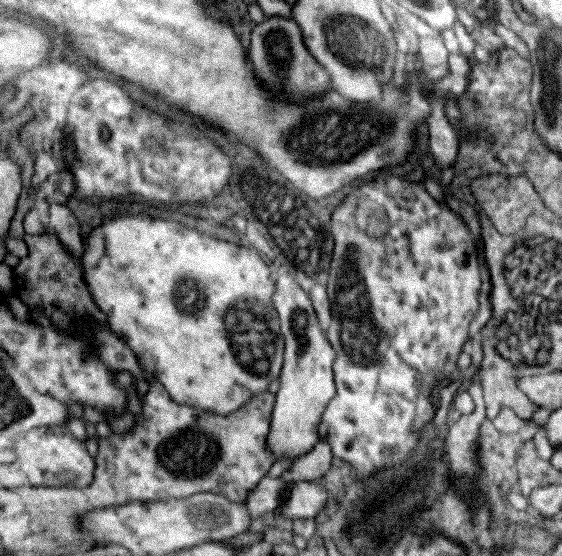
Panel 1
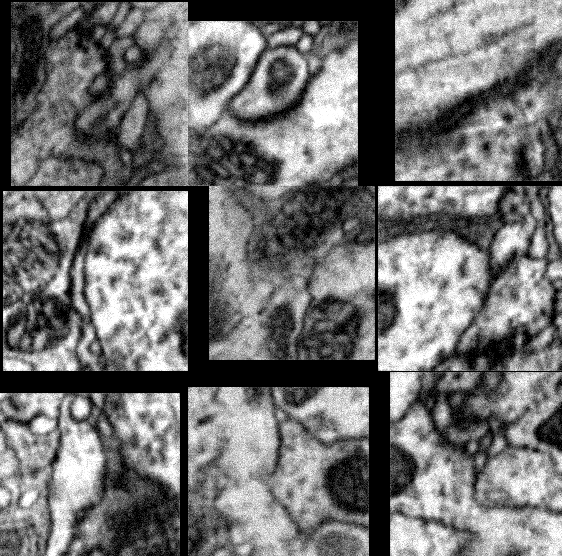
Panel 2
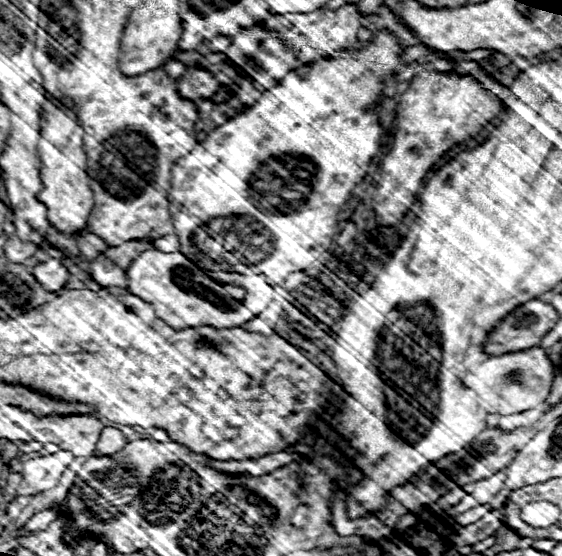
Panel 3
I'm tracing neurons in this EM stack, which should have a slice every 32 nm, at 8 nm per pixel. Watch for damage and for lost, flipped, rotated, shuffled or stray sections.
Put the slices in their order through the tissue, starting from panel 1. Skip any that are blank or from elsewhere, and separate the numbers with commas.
1, 2, 3

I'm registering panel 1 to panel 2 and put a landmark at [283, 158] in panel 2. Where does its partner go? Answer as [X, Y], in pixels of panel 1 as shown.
[271, 125]

